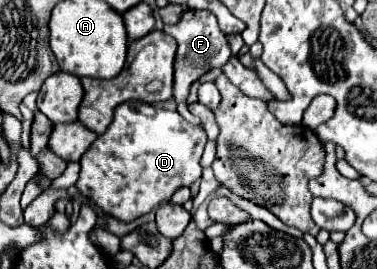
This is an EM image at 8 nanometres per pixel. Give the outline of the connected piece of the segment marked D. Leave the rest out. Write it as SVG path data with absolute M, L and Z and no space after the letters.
M127 101L115 109L113 123L97 137L91 149L81 157L81 173L77 189L91 199L103 213L121 221L133 221L161 203L167 203L179 187L189 187L201 177L201 155L207 143L207 133L201 125L185 121L177 111L153 107L143 101Z

